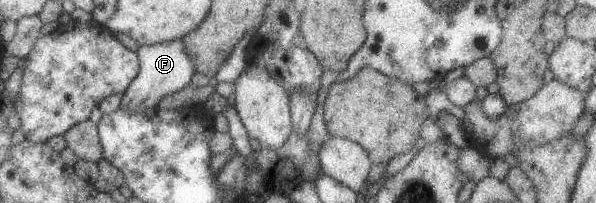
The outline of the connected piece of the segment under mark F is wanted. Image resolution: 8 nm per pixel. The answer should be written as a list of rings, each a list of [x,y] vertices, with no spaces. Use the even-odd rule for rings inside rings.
[[[185,39],[170,40],[154,45],[140,45],[137,54],[139,54],[142,69],[138,77],[131,83],[130,88],[124,93],[123,110],[131,111],[131,114],[154,112],[166,96],[182,91],[191,85],[195,72],[194,62],[187,52]]]

